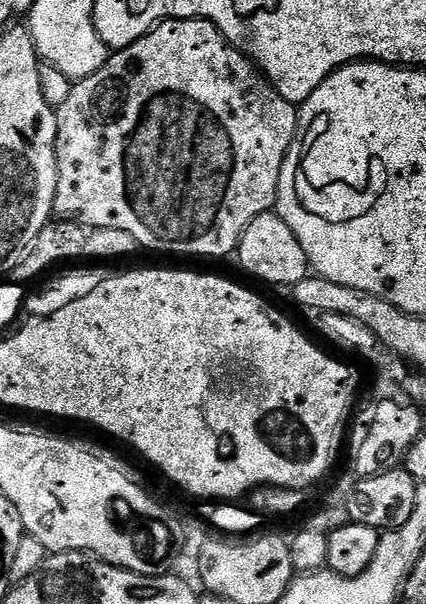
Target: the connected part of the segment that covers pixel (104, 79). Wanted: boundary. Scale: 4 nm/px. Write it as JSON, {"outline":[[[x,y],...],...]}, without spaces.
{"outline":[[[168,19],[166,23],[160,23],[158,27],[152,29],[148,35],[141,37],[137,41],[133,41],[133,45],[128,47],[120,47],[108,58],[107,63],[101,69],[97,69],[97,73],[93,73],[89,77],[78,80],[72,86],[69,98],[66,99],[65,105],[61,105],[55,112],[55,120],[59,122],[57,125],[57,141],[55,142],[55,152],[57,153],[57,193],[53,201],[53,215],[56,220],[64,223],[80,223],[81,225],[89,225],[90,227],[100,227],[101,229],[121,229],[125,233],[129,233],[129,237],[133,237],[139,242],[140,248],[148,247],[151,251],[168,251],[171,255],[227,255],[238,252],[239,242],[245,233],[245,229],[249,229],[249,225],[257,217],[268,214],[279,202],[279,182],[281,181],[281,169],[285,157],[289,153],[289,149],[295,144],[295,137],[299,133],[299,113],[296,104],[285,101],[285,97],[281,97],[281,93],[277,93],[267,76],[247,58],[243,52],[237,50],[236,47],[228,41],[225,36],[217,29],[217,25],[213,25],[208,19]]]}

